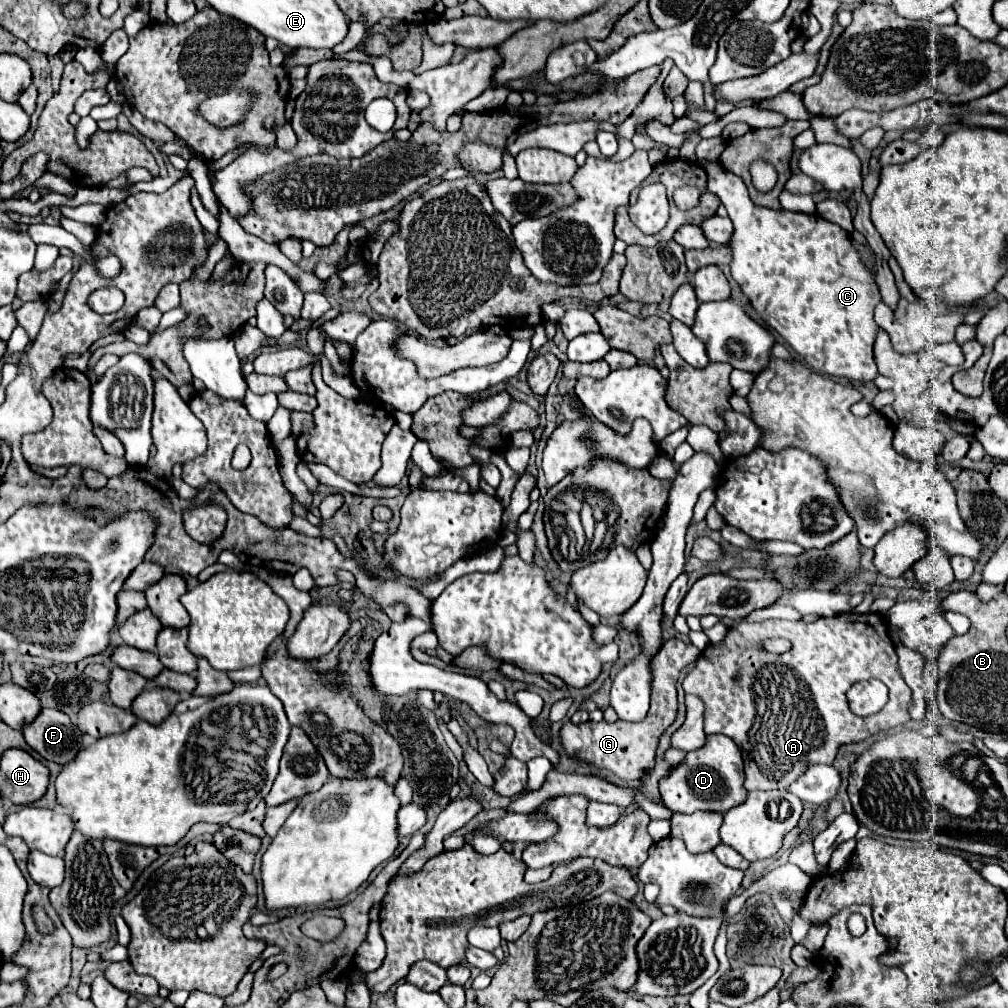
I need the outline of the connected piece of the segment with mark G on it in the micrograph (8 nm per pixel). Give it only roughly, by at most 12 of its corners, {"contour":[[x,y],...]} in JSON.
{"contour":[[665,641],[639,723],[567,721],[563,747],[623,781],[655,767],[693,643]]}

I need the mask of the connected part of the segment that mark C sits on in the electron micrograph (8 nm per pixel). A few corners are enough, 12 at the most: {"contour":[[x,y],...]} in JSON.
{"contour":[[705,163],[731,275],[815,371],[873,381],[881,301],[849,235]]}

